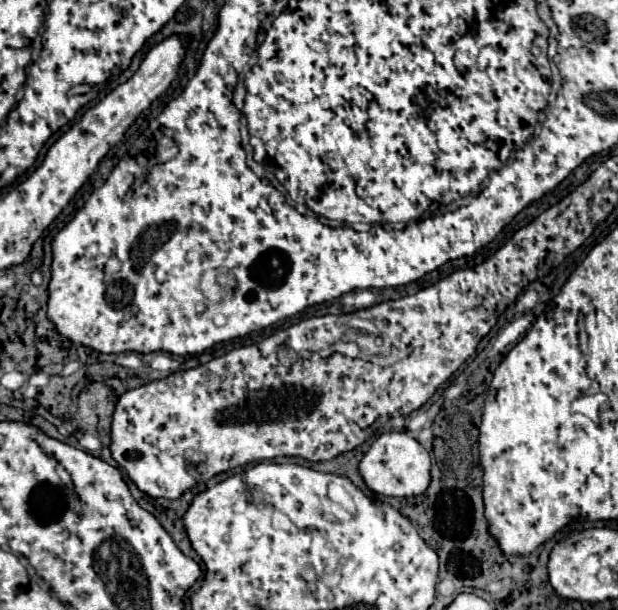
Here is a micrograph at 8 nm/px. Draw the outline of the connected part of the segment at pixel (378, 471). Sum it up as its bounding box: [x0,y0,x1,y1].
[359,433,431,497]

